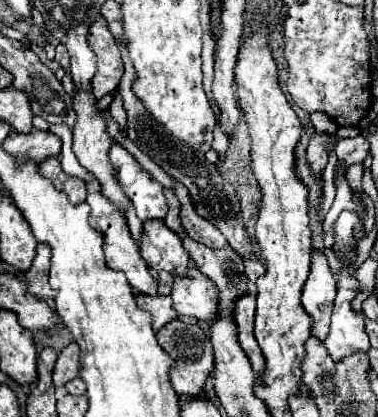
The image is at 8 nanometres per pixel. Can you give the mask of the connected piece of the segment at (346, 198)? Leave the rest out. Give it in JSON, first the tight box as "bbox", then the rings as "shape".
{"bbox":[323,168,362,248],"shape":[[[343,168],[337,170],[334,177],[334,185],[336,188],[336,196],[331,208],[325,215],[323,225],[325,232],[323,244],[325,248],[331,248],[335,242],[333,225],[343,210],[356,212],[360,217],[362,214],[362,207],[353,202],[352,192],[345,179],[345,170]]]}

